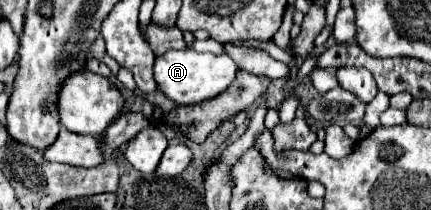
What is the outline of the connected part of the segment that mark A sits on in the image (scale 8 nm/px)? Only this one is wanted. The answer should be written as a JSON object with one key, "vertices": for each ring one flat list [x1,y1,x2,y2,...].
{"vertices":[[168,50,154,60,154,80,158,84,158,90,176,104,198,104,218,96,232,84,232,80,236,78,236,70,238,66,228,54,214,56,210,52]]}

